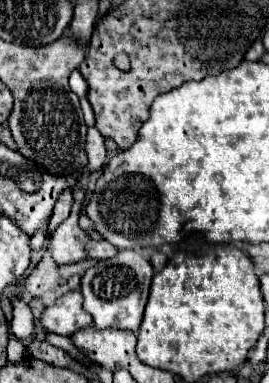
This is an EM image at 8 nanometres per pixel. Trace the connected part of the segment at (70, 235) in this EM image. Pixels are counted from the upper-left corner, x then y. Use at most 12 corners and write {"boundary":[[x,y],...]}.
{"boundary":[[73,187],[70,216],[50,238],[58,264],[88,256],[92,240],[78,225],[85,190]]}

